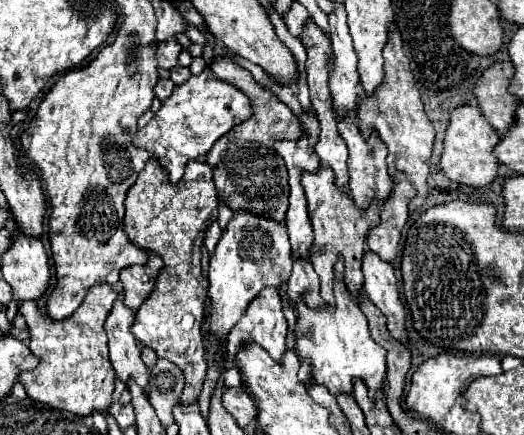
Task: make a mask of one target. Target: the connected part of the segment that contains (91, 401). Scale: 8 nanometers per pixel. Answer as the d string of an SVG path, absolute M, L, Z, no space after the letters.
M94 285L88 289L82 305L64 321L50 321L40 315L34 301L18 303L30 329L30 351L40 359L32 371L22 371L18 381L24 385L30 399L46 403L54 409L66 409L74 415L90 415L102 411L110 403L114 389L114 369L108 359L104 321L116 301L116 291L110 285Z

